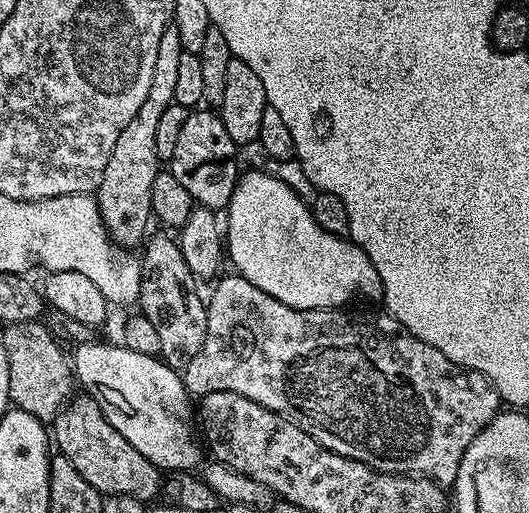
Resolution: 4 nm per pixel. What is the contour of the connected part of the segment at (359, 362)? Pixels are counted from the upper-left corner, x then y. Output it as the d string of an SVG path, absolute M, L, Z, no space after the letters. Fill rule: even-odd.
M230 274L214 284L215 292L206 300L207 332L201 353L181 371L192 396L228 391L249 397L296 423L341 457L367 463L386 475L430 477L440 485L454 484L465 449L501 410L497 389L480 371L459 367L441 349L406 331L392 315L352 309L293 309L281 305L277 297L261 293L243 275Z

